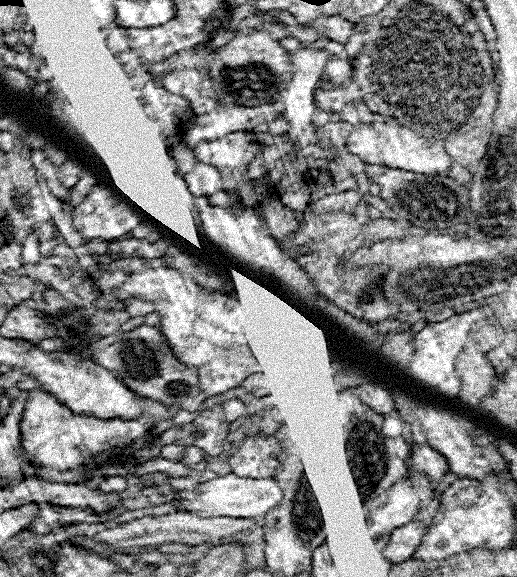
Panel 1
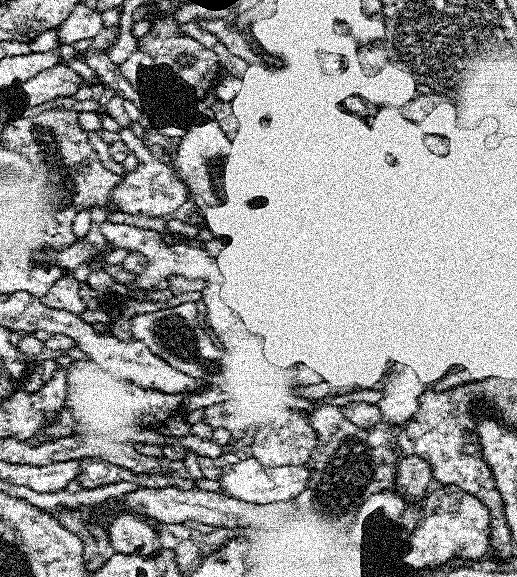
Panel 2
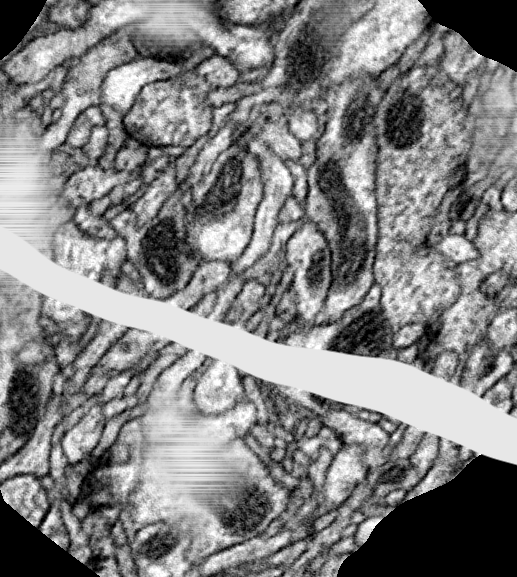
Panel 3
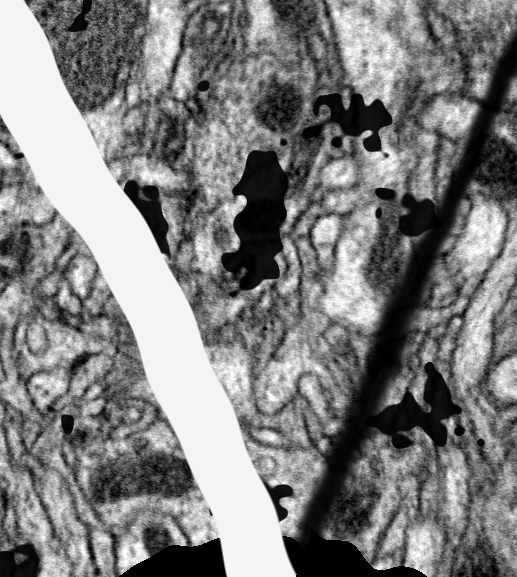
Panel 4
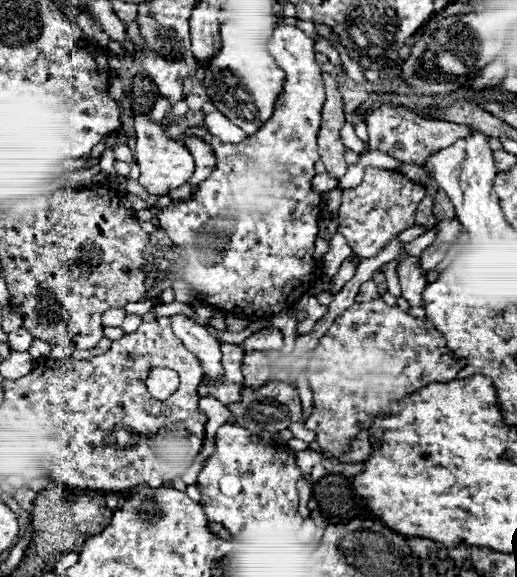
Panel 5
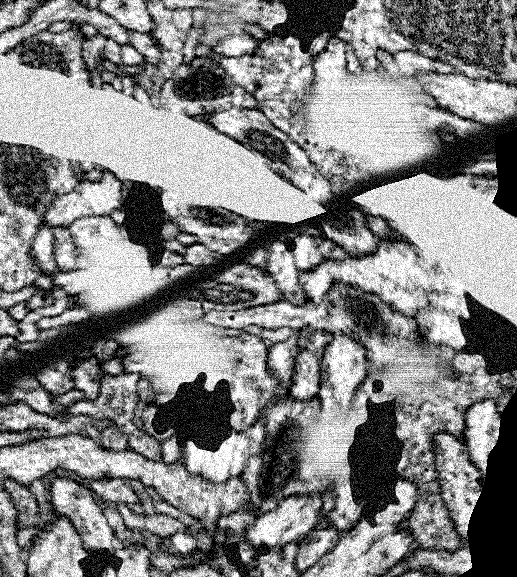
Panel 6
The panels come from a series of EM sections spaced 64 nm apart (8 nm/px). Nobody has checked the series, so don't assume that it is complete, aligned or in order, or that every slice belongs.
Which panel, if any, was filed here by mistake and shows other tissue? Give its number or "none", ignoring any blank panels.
5

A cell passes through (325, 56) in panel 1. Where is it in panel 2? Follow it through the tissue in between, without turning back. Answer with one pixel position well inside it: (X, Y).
(325, 61)

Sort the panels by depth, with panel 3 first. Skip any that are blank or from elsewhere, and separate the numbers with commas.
3, 6, 4, 2, 1

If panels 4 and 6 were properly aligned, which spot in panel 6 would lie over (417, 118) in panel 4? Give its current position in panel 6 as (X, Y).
(350, 313)

